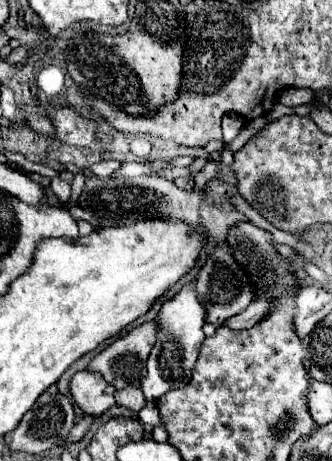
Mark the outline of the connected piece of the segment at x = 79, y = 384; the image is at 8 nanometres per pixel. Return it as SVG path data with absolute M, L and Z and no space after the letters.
M88 370L76 372L70 382L70 394L84 414L100 416L108 408L116 406L114 392L116 388L112 384L108 384L100 374Z

